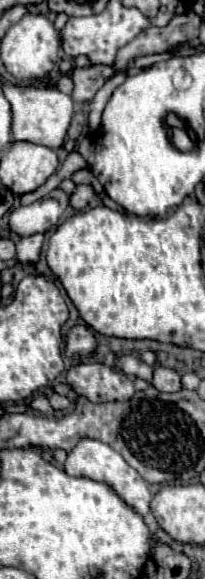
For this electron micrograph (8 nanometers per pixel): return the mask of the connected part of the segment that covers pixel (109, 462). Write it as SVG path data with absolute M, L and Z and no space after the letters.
M83 438L67 456L65 462L65 472L69 476L77 476L77 478L89 478L95 482L105 482L109 484L117 496L131 506L135 512L139 512L141 516L145 516L149 512L149 502L151 502L151 494L147 490L145 480L139 476L139 472L135 472L119 452L115 452L109 444L103 444L99 440L91 440L91 438Z

